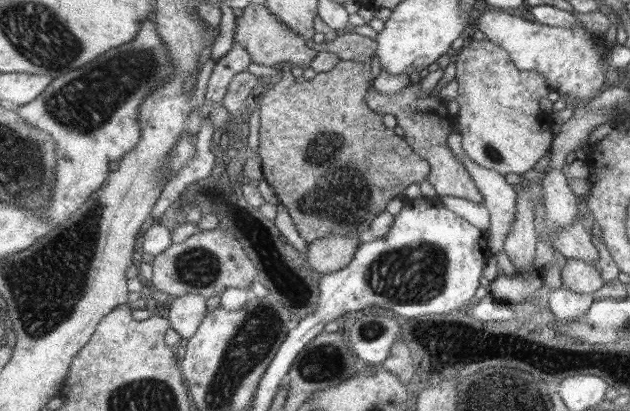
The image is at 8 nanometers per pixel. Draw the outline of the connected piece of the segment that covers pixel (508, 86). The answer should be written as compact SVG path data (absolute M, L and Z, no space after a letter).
M485 39L471 41L468 46L460 48L456 56L454 79L458 83L458 94L455 100L459 111L453 117L453 124L459 125L463 153L473 163L503 176L507 173L520 175L525 171L535 171L537 161L547 153L554 141L551 136L551 114L543 111L543 99L547 99L552 91L546 78L537 71L519 71L507 56L507 51Z

